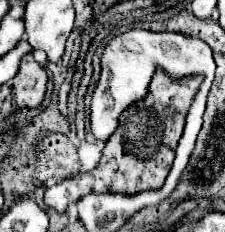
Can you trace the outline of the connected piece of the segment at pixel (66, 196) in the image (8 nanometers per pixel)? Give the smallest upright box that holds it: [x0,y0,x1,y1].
[44,69,200,213]

